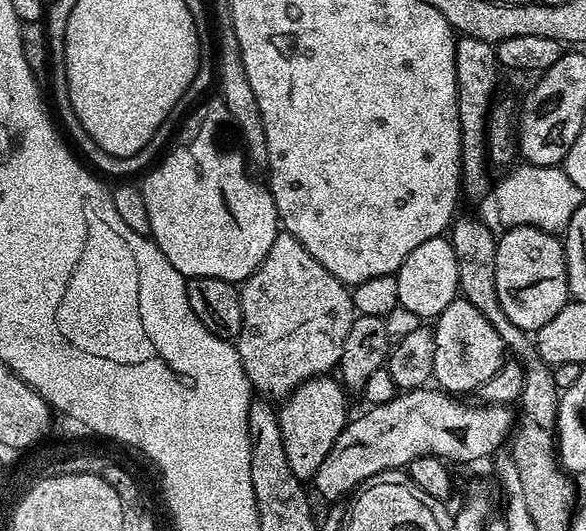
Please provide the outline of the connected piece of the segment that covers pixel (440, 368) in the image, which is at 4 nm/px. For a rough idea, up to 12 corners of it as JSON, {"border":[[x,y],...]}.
{"border":[[462,296],[436,317],[432,377],[478,391],[505,362],[503,339]]}

